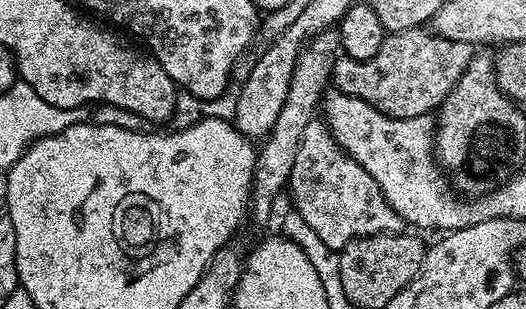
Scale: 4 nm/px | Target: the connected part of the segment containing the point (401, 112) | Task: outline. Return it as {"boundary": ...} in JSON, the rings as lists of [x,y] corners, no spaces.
{"boundary":[[[433,30],[396,31],[387,34],[380,49],[376,49],[376,57],[353,59],[339,54],[334,60],[332,83],[337,90],[368,101],[386,115],[397,119],[420,117],[437,112],[471,58],[471,44],[445,39]]]}

